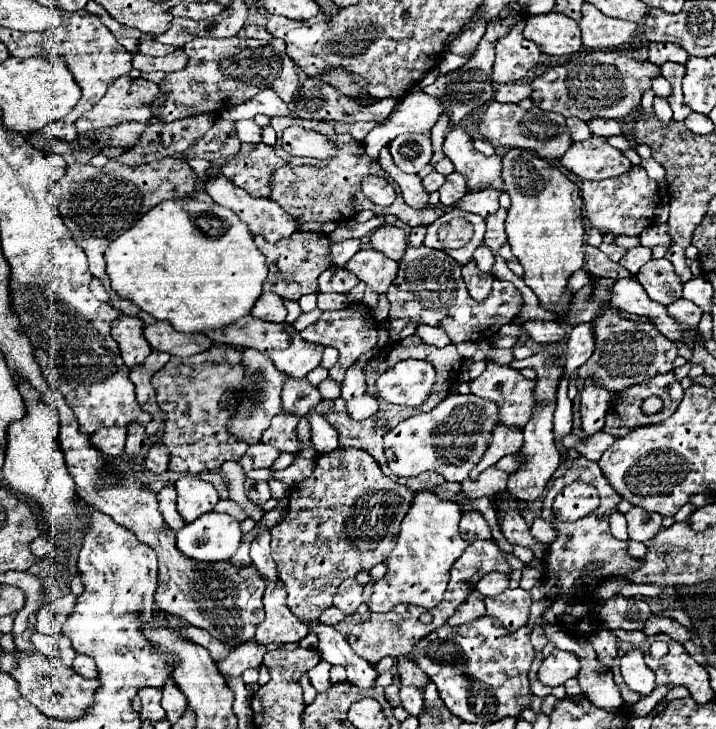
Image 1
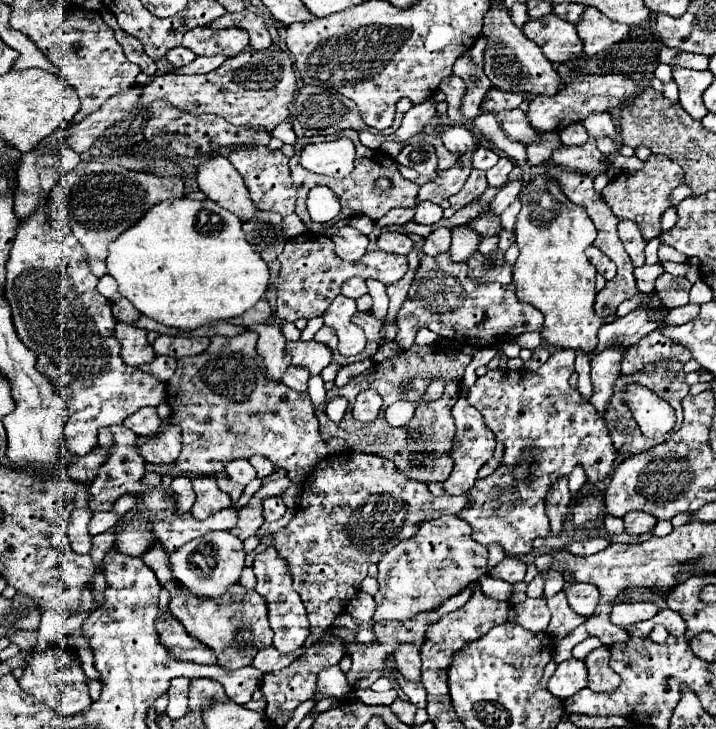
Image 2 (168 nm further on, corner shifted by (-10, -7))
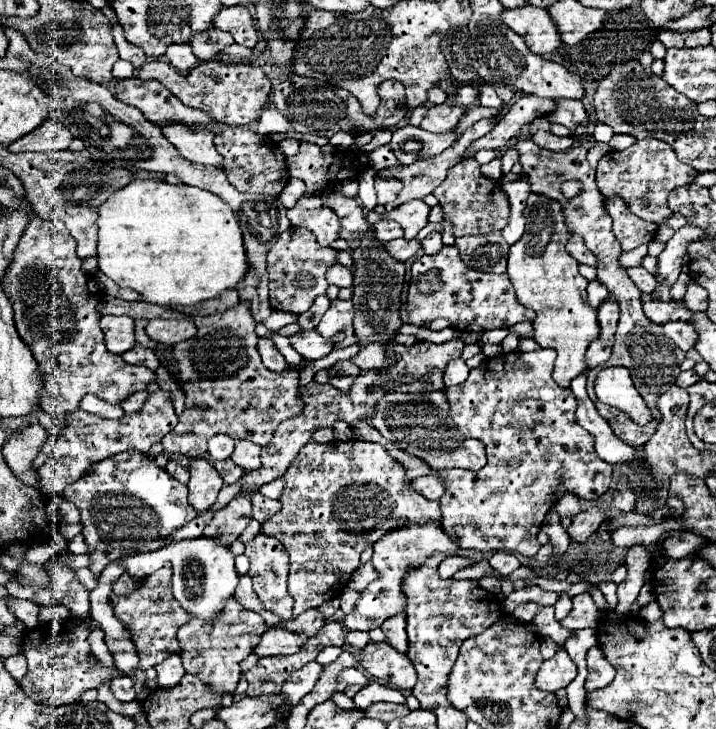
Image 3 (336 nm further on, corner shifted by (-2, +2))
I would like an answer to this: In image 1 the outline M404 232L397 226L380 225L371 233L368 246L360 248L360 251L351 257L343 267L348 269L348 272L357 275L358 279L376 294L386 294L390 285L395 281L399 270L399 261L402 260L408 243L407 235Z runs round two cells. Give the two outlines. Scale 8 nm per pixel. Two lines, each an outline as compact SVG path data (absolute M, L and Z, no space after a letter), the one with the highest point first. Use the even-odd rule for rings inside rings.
M380 225L371 233L370 243L368 247L379 251L393 259L393 261L401 261L405 253L407 235L400 227L392 225Z
M364 246L343 267L357 275L358 279L376 294L386 294L395 281L399 262L389 259L371 247Z

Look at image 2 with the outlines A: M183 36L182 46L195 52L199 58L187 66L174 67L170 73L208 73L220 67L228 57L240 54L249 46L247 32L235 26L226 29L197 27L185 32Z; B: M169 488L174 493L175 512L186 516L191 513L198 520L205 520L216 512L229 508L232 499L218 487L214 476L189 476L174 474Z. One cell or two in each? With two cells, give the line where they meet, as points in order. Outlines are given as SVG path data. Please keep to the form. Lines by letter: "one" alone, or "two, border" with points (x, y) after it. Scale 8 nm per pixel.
A: two, border (199, 56), (212, 56), (217, 53), (226, 53), (229, 56)
B: two, border (192, 476), (190, 480), (194, 492), (194, 500), (190, 508), (191, 512)

